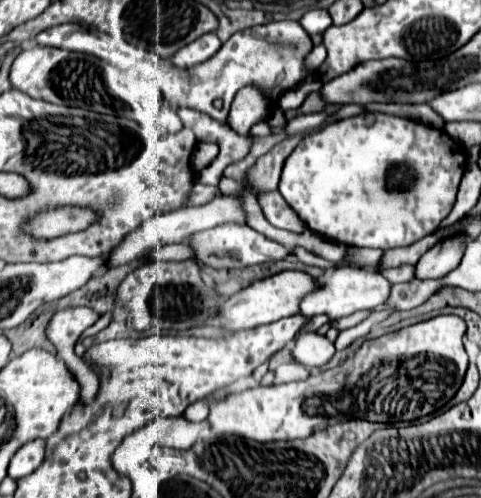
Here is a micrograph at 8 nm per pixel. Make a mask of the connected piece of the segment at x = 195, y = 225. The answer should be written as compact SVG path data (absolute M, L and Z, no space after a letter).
M218 194L214 200L210 200L208 204L202 206L186 206L186 208L178 208L174 212L166 212L166 214L158 214L152 220L146 220L140 230L136 230L134 234L128 234L112 252L110 252L110 262L108 266L120 266L132 260L142 260L144 256L150 254L150 250L158 244L174 244L174 242L186 242L186 238L190 238L196 232L226 224L226 222L236 222L236 224L246 224L246 214L242 210L242 198L240 196L228 196L228 194Z

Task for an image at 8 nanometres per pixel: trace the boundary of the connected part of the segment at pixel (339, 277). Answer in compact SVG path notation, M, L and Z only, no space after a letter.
M342 266L332 270L330 274L320 278L322 288L316 290L314 294L308 294L302 298L300 312L304 316L316 316L316 314L326 314L330 320L348 316L356 310L366 310L366 308L376 308L384 304L390 296L392 284L378 272L378 270L366 270L366 268L354 268L354 266Z

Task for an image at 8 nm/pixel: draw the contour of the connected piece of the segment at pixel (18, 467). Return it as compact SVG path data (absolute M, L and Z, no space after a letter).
M40 438L30 440L24 446L20 446L8 464L8 476L18 480L18 478L24 478L26 474L30 474L30 470L34 470L34 466L38 466L38 462L42 462L42 446L44 446L44 440L40 440Z

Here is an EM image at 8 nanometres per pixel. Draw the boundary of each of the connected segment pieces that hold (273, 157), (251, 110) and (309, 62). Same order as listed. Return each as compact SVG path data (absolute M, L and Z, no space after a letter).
M296 134L290 136L288 140L280 142L278 146L274 146L268 154L264 154L254 168L248 170L246 182L256 190L256 192L266 192L266 190L276 190L278 188L278 180L280 180L280 172L282 172L282 164L288 158L288 154L298 146L298 142L302 140L304 134Z
M244 86L238 90L232 102L232 110L228 116L228 124L234 132L242 136L250 136L250 128L256 122L268 118L276 108L276 102L266 98L262 90L256 86Z
M314 46L314 48L310 50L310 54L304 58L306 70L312 72L314 68L318 68L318 66L324 62L324 58L326 58L326 48L324 48L324 46Z

